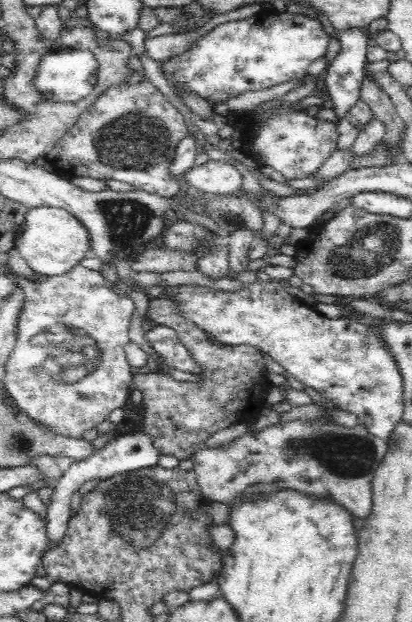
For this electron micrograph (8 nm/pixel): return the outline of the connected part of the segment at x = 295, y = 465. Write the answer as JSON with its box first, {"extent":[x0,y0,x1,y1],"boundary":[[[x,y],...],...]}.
{"extent":[190,421,386,519],"boundary":[[[291,421],[277,423],[265,428],[255,436],[239,437],[218,448],[197,450],[190,459],[193,462],[196,480],[205,499],[217,503],[229,503],[235,495],[246,495],[249,499],[253,493],[274,493],[275,489],[293,489],[309,493],[313,497],[328,497],[331,501],[347,507],[353,517],[365,519],[371,515],[371,485],[378,465],[385,457],[386,443],[375,437],[365,428],[357,425],[347,428],[335,422]]]}

